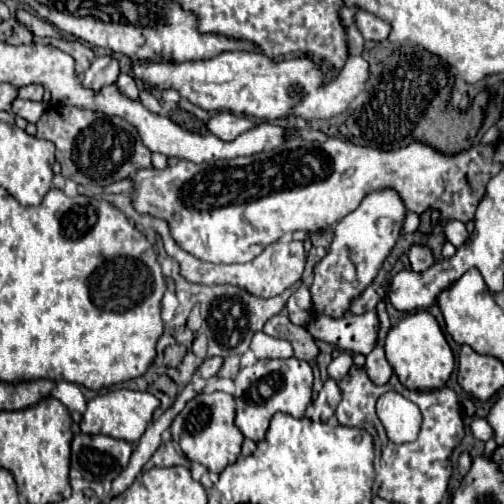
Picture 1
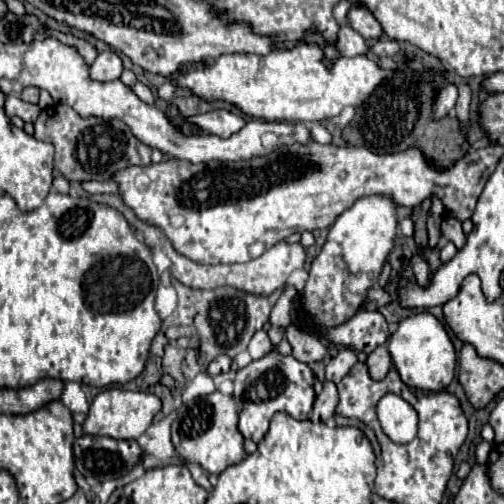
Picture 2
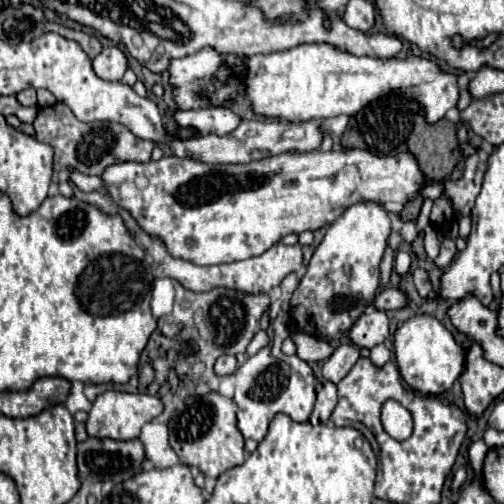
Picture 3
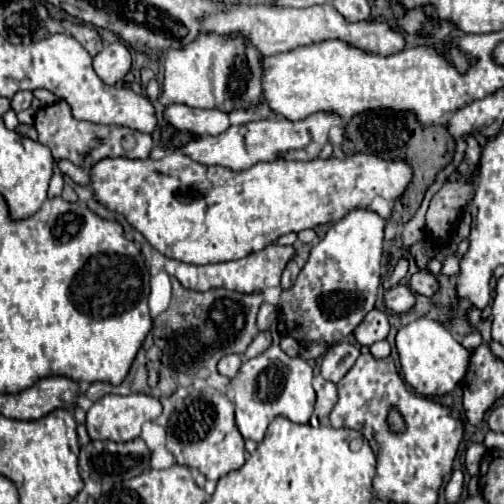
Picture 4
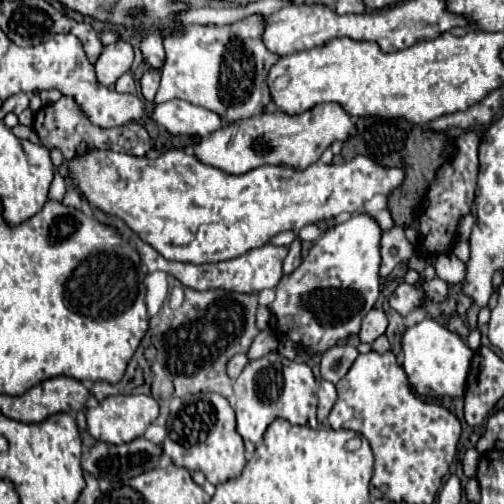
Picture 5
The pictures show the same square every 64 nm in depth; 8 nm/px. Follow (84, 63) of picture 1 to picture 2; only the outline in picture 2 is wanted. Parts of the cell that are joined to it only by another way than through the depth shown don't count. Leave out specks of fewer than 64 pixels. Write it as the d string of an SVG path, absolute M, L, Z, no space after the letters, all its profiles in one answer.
M48 28L48 34L54 36L54 38L58 38L58 40L64 42L64 44L72 44L72 46L76 46L78 52L84 56L84 60L86 60L88 64L92 64L94 58L98 56L98 50L96 50L90 42L86 42L86 40L82 40L82 38L76 38L76 36L72 36L72 34L64 34L64 32L52 30L52 28Z

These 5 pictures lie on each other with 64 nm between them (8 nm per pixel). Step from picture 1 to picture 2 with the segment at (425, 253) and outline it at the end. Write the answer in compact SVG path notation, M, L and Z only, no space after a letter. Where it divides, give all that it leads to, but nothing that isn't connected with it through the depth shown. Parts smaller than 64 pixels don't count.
M414 256L414 258L412 258L412 270L414 270L416 282L418 282L422 288L426 288L426 286L428 286L428 280L430 280L430 270L428 270L428 264L424 262L424 258Z

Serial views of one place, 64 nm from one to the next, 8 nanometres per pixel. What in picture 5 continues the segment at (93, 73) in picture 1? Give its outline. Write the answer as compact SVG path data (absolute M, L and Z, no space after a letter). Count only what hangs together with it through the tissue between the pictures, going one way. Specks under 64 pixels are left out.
M116 42L104 48L102 56L96 62L96 78L104 86L112 86L118 76L130 70L134 60L134 48L128 42Z

